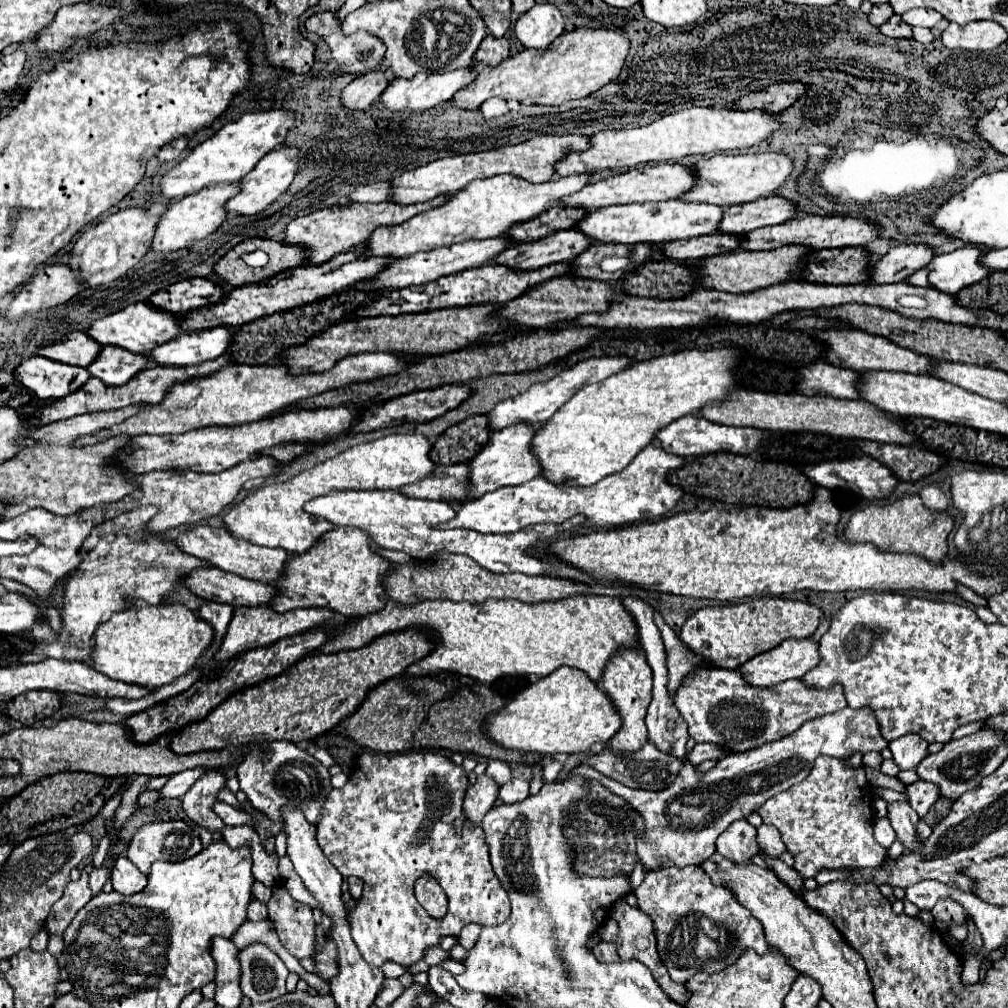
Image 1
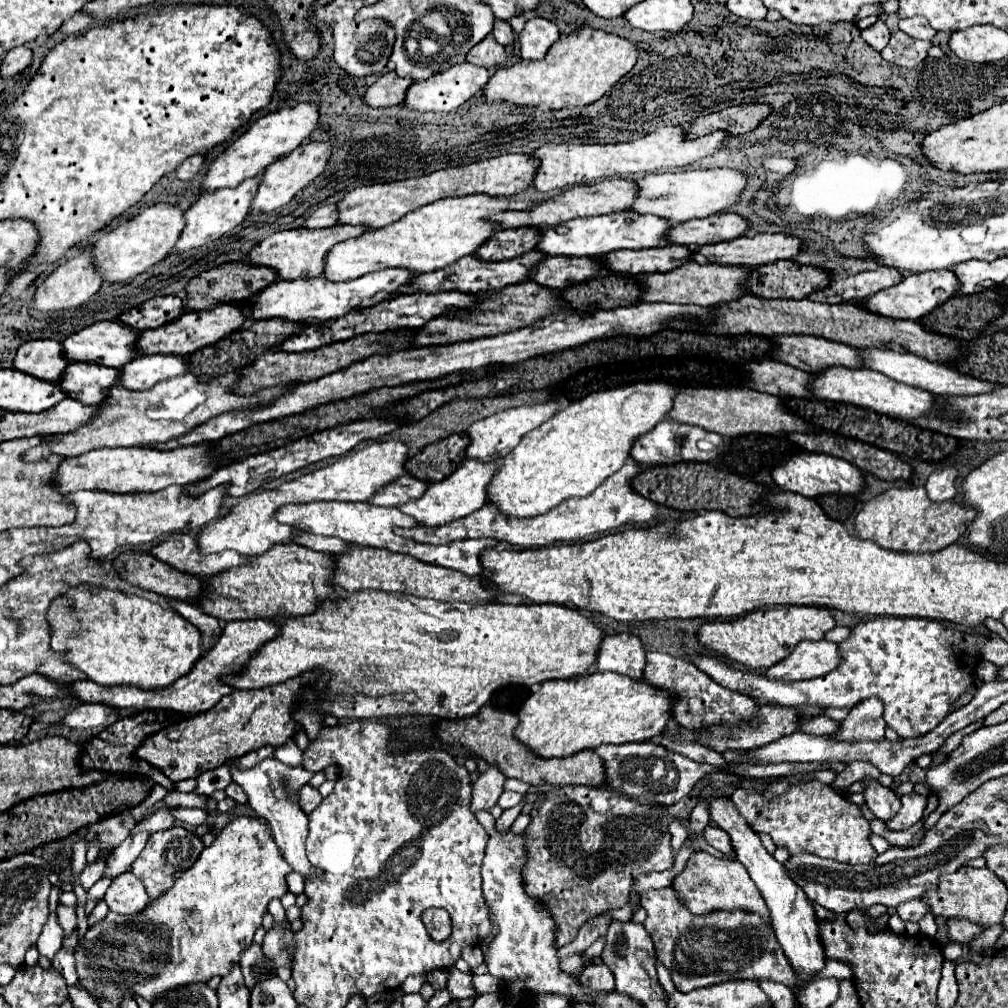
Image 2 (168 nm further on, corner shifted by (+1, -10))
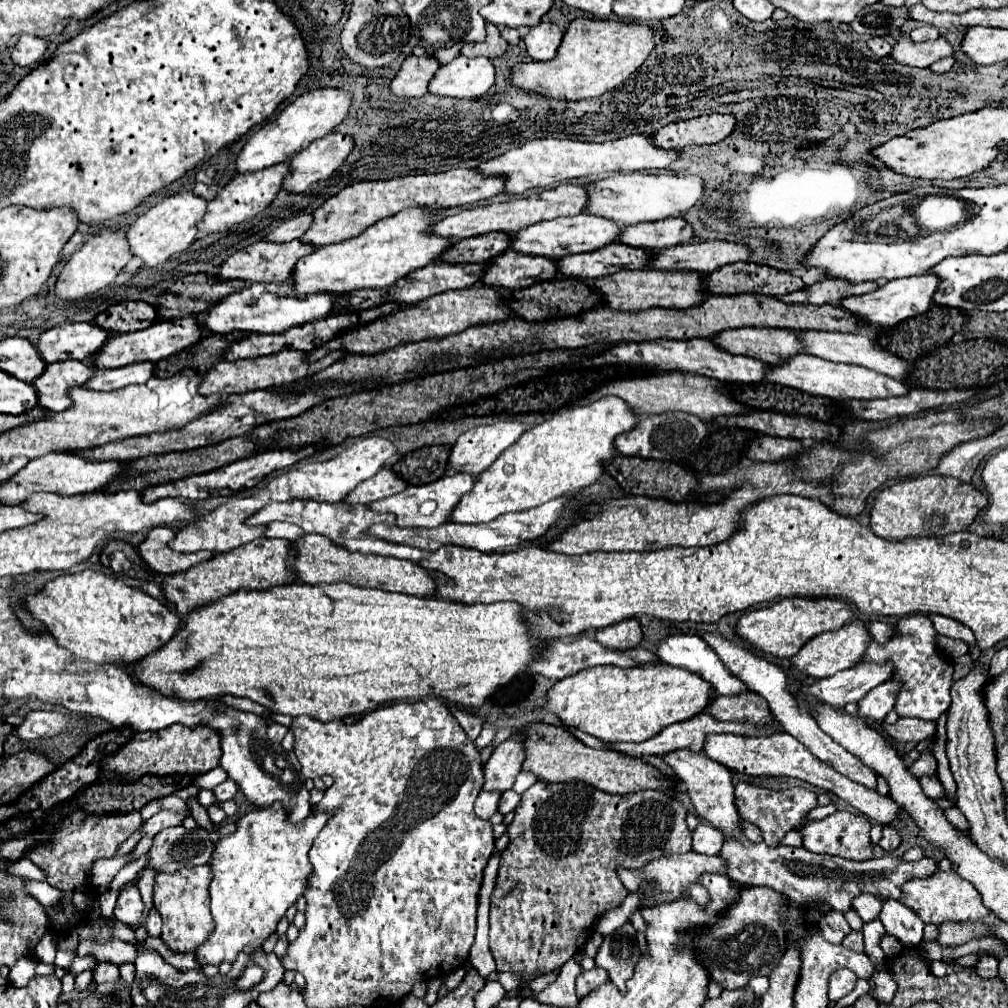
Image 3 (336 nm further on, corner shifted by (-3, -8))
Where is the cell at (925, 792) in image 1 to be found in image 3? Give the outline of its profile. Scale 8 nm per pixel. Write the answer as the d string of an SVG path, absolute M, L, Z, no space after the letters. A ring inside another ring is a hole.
M884 826L884 836L880 840L880 846L886 850L886 852L894 852L902 842L902 832L898 828L892 828L892 826Z

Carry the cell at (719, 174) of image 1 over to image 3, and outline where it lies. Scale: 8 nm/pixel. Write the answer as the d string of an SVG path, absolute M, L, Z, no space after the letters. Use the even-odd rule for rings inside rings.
M666 172L658 174L612 174L600 180L596 186L588 186L588 212L620 222L622 226L638 222L654 222L660 218L672 218L686 214L692 206L702 204L706 196L706 182L700 176L674 176Z

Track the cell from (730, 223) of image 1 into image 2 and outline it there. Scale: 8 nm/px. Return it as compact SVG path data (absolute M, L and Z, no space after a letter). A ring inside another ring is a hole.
M716 214L674 224L668 234L670 244L680 246L706 246L724 240L734 240L748 230L748 224L738 214Z

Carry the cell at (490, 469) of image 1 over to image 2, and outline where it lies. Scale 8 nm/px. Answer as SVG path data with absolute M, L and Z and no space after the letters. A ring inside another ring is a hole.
M464 460L460 462L460 468L456 468L456 472L452 472L452 476L430 484L430 488L426 488L424 496L410 500L408 504L400 504L398 508L412 516L418 526L444 526L448 522L460 520L476 510L480 510L484 506L486 500L486 486L492 480L494 472L496 472L496 464L494 462L478 462L478 460Z

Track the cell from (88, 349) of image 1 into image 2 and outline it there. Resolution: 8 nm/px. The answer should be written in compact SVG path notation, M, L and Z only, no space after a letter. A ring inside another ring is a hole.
M30 340L18 346L12 366L20 372L36 376L38 380L58 382L68 360L62 354L60 342L54 340Z

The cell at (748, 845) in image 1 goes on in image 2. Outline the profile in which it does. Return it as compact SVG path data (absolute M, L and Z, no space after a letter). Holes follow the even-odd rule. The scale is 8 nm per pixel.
M708 826L702 836L704 836L706 844L712 846L714 850L718 850L722 856L732 856L734 850L732 850L730 838L728 838L728 834L724 830L720 830L718 826Z

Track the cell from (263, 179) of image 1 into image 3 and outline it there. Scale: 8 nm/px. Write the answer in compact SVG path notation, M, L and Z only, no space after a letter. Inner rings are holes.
M330 132L324 138L314 140L308 148L290 158L288 176L282 182L282 190L294 196L302 194L312 182L326 180L342 166L352 148L352 138L340 132Z

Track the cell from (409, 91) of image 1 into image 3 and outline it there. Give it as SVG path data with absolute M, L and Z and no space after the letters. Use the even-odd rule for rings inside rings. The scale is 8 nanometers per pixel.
M458 56L442 66L428 84L432 96L480 98L494 84L494 66L490 58Z

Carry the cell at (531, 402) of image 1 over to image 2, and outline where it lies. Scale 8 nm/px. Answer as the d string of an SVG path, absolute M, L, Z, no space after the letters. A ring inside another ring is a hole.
M556 398L548 400L546 404L534 404L534 406L520 406L520 408L510 408L506 412L496 412L484 420L474 422L466 434L470 436L470 446L466 448L466 458L476 458L480 462L494 462L498 458L504 458L510 450L518 446L522 436L534 428L538 428L542 422L546 422L554 412L558 410Z

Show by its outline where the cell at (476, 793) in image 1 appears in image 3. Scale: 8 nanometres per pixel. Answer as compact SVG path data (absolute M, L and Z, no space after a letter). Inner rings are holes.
M512 736L504 744L500 744L492 752L490 760L484 764L484 788L482 790L504 792L512 788L522 762L524 762L524 750L522 750L520 736Z

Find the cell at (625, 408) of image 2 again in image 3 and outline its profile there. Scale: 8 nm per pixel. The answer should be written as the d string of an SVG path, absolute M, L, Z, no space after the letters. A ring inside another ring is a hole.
M604 396L584 406L562 408L552 418L526 430L484 474L476 478L470 494L458 502L452 522L490 522L500 514L524 512L558 496L590 486L604 474L604 462L616 456L616 436L630 432L638 416L622 398Z

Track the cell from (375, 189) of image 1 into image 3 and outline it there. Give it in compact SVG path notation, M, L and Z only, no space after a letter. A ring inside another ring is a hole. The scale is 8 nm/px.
M300 211L280 224L274 232L270 232L266 236L266 240L278 240L278 242L288 242L292 238L300 238L302 234L306 234L310 230L314 222L314 216L307 211Z

